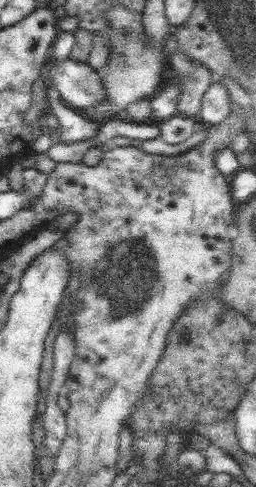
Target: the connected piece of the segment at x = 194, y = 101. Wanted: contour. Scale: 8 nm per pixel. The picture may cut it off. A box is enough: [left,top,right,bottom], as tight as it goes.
[169,51,215,118]

